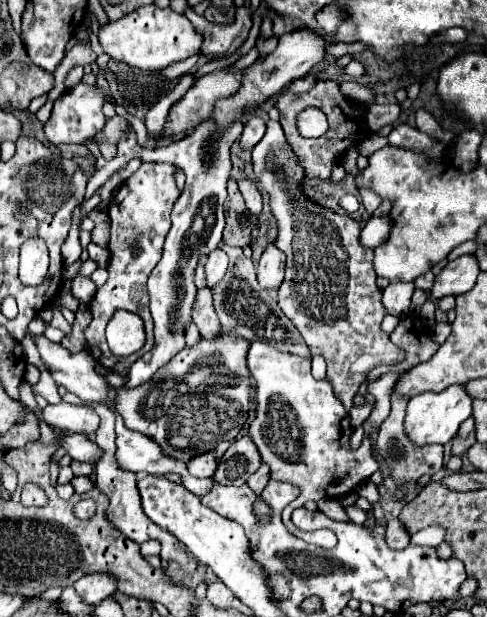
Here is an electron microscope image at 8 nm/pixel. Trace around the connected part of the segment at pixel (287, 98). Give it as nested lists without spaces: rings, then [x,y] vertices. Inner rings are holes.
[[[318,80],[316,86],[304,94],[294,94],[290,90],[284,90],[276,102],[276,108],[280,110],[282,118],[280,118],[280,124],[284,128],[284,134],[288,138],[288,144],[292,148],[292,152],[298,156],[300,160],[300,166],[304,168],[304,178],[318,178],[318,180],[324,180],[324,182],[330,182],[332,178],[332,168],[334,164],[340,164],[338,160],[342,158],[342,154],[346,150],[350,150],[352,146],[356,146],[358,142],[366,140],[372,130],[368,128],[366,124],[366,108],[362,106],[356,106],[356,102],[348,100],[342,92],[340,92],[340,86],[332,80]],[[308,106],[314,106],[318,110],[322,110],[328,118],[328,132],[326,136],[320,136],[320,138],[302,138],[300,132],[298,132],[298,126],[296,126],[296,116],[306,110]]]

